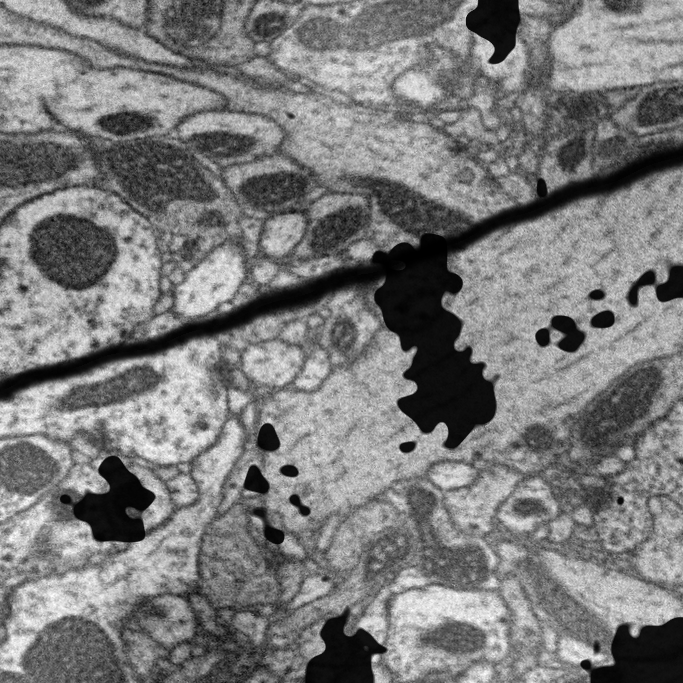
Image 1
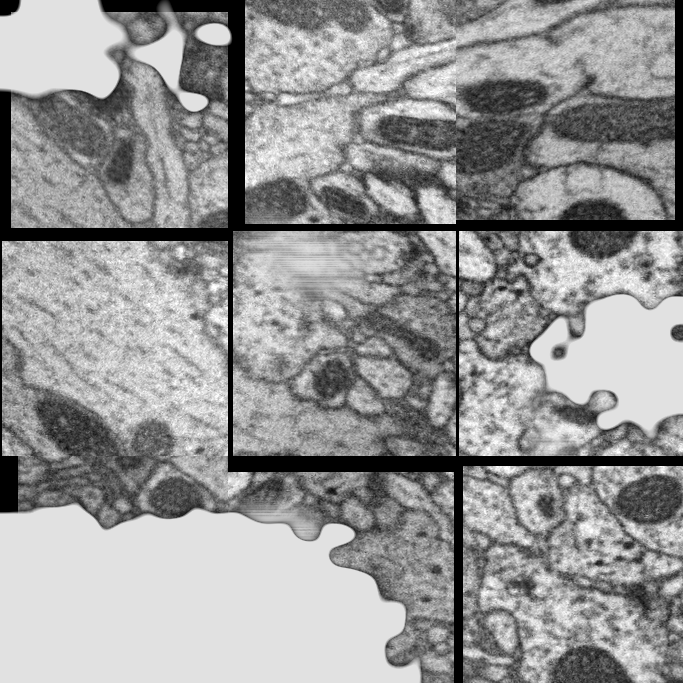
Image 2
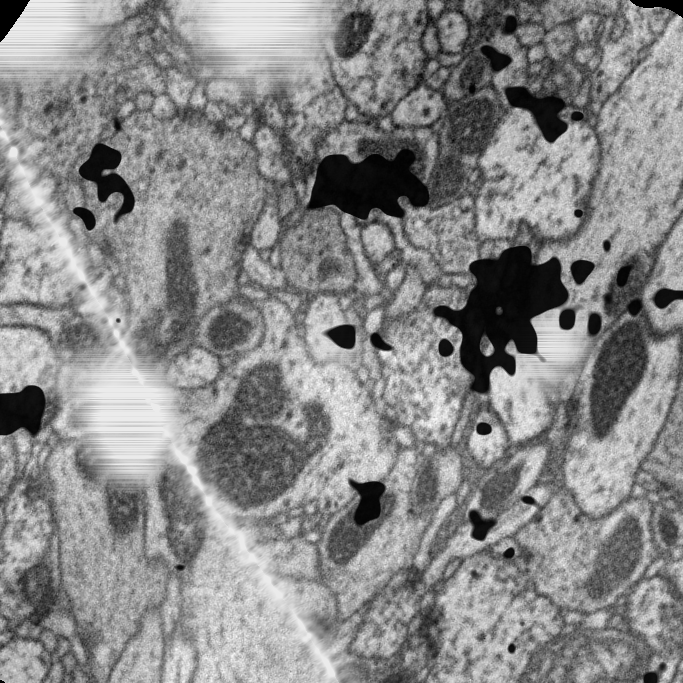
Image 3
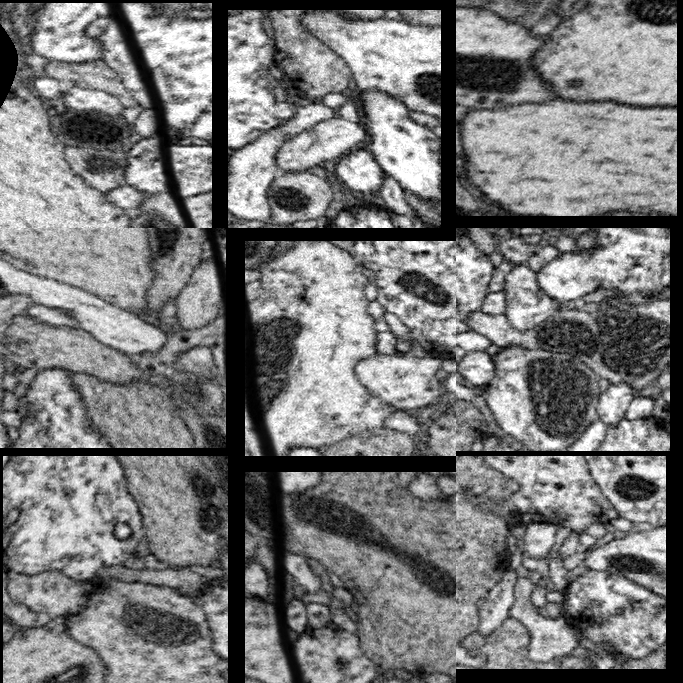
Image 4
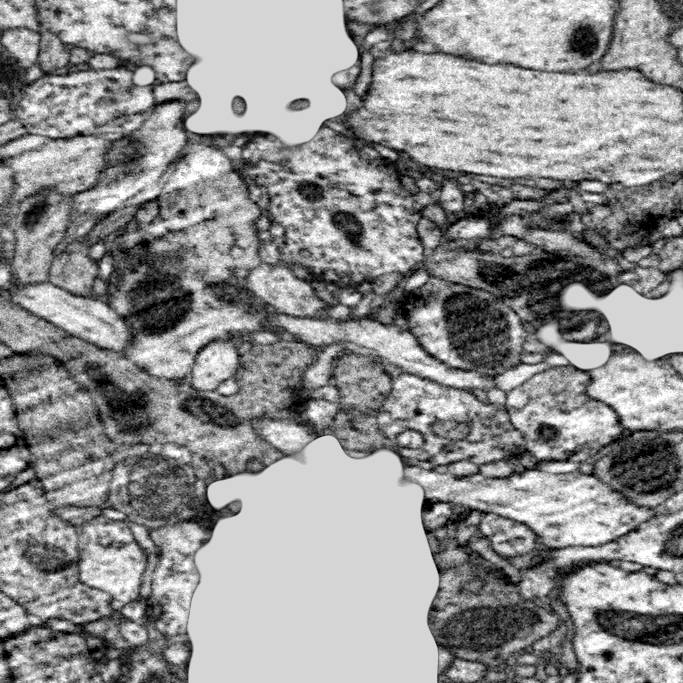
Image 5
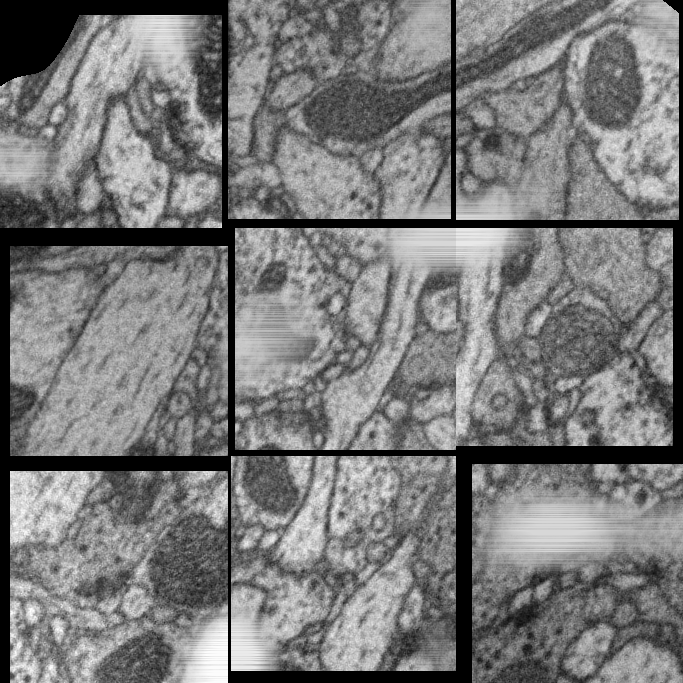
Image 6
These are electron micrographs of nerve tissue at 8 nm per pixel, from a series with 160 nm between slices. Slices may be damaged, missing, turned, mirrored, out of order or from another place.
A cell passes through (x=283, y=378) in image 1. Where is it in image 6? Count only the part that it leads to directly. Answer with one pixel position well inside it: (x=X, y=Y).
(x=365, y=307)

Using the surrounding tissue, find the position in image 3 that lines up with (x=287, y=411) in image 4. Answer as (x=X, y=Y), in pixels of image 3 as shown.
(x=250, y=408)

